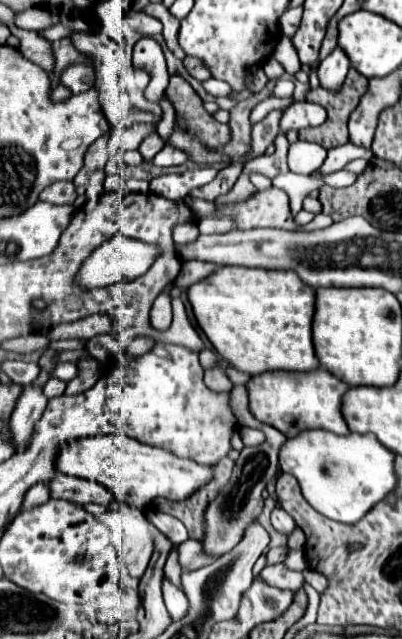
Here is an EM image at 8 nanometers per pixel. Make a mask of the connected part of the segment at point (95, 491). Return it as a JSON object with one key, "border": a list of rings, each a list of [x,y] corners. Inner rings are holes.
{"border":[[[58,472],[56,478],[50,482],[50,496],[54,498],[70,498],[72,502],[78,504],[112,504],[114,496],[110,494],[110,490],[102,488],[98,482],[94,480],[84,480],[84,478],[76,478],[76,476],[68,476]]]}

